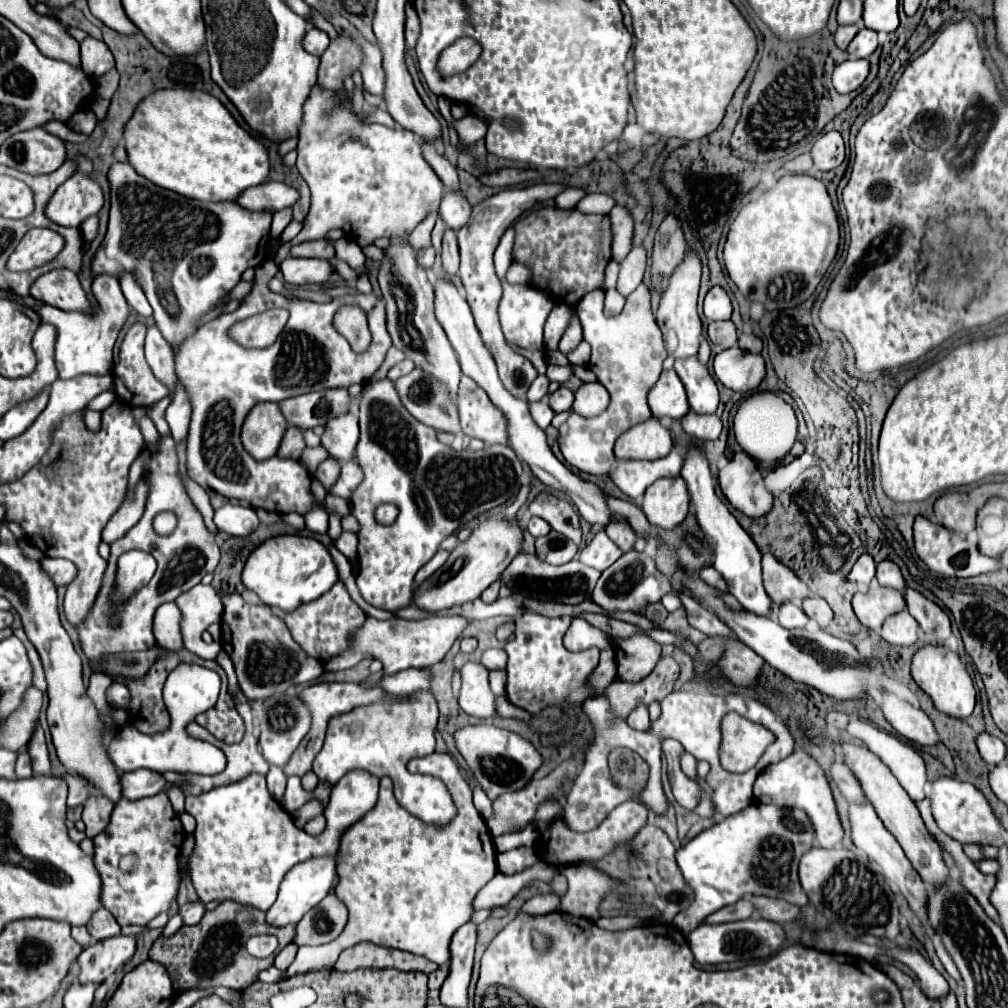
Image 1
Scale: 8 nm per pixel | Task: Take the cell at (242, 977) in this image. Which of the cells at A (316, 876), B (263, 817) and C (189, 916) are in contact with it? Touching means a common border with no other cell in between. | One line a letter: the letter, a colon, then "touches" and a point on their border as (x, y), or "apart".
A: touches (276, 925)
B: touches (243, 904)
C: touches (197, 922)

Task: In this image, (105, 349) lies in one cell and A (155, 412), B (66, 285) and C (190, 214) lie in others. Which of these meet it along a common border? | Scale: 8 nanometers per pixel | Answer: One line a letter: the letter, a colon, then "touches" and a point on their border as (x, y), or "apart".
A: apart
B: touches (73, 311)
C: touches (106, 273)

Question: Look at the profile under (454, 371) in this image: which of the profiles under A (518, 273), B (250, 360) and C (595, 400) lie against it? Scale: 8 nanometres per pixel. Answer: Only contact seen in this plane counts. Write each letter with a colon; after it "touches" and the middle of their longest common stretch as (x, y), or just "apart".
A: apart
B: touches (385, 321)
C: apart

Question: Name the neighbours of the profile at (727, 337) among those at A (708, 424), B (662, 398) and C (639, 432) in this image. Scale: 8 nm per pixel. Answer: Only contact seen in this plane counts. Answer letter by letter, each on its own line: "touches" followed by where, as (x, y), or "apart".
A: apart
B: apart
C: apart

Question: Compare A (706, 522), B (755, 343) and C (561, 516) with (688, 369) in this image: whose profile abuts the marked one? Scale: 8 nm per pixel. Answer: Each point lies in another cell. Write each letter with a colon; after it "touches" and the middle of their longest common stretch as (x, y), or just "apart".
A: apart
B: apart
C: apart

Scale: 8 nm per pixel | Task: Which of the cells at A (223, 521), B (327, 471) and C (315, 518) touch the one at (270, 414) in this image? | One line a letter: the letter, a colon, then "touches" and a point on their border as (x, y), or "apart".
A: apart
B: apart
C: apart

